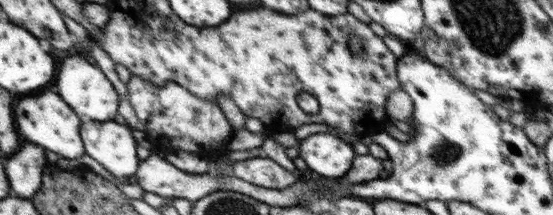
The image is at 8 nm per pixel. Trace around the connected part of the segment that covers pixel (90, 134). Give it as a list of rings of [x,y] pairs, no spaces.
[[[113,121],[84,122],[81,127],[82,141],[86,155],[90,155],[119,179],[132,177],[137,172],[141,160],[136,154],[137,143],[132,136],[133,130]]]

